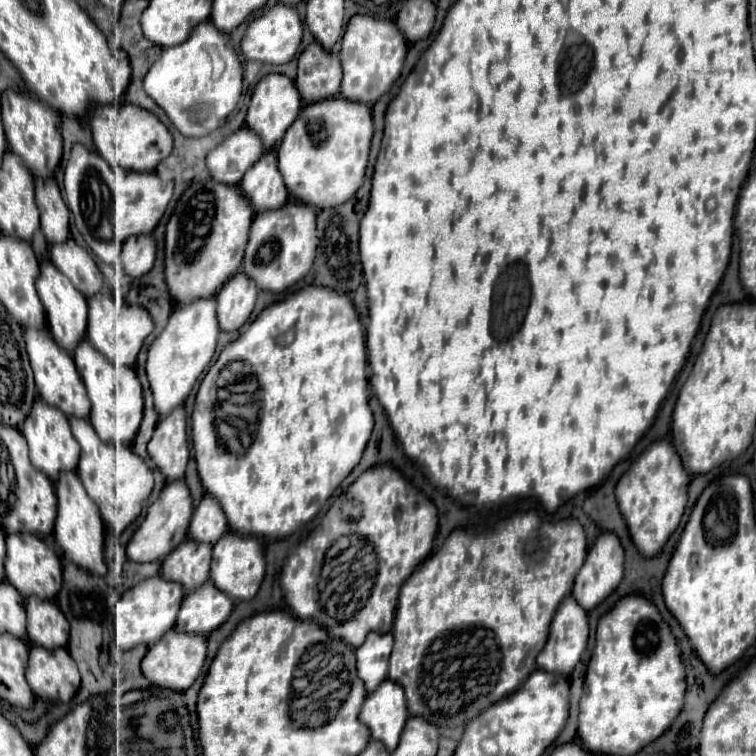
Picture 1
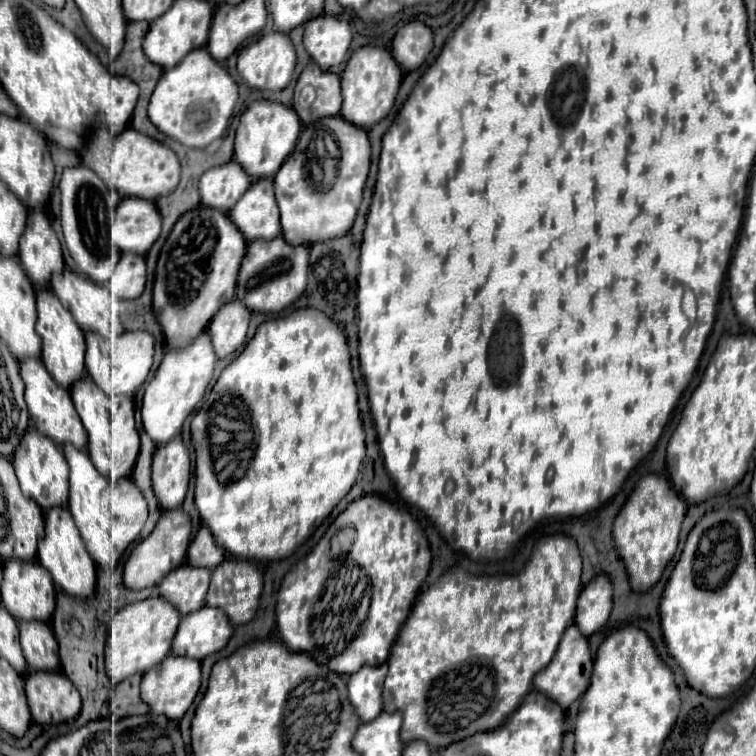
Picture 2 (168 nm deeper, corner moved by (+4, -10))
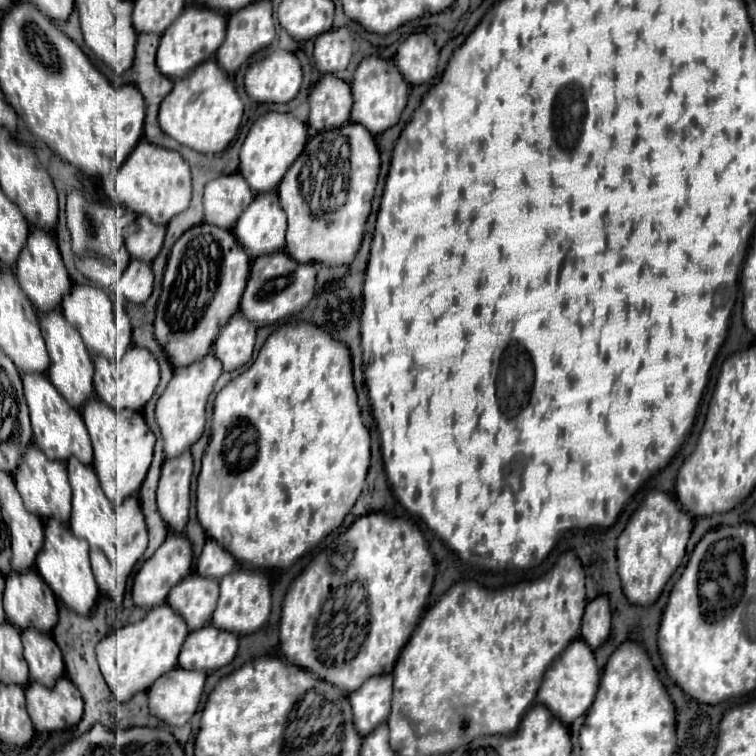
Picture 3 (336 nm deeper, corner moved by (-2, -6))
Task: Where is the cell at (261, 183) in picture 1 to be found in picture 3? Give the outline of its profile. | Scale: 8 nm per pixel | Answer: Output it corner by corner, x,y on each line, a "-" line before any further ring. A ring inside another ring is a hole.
271,190
271,192
265,192
265,194
257,194
253,198
253,202
239,216
239,220
233,228
233,234
237,234
237,240
241,242
241,246
245,246
245,250
249,252
249,256
253,260
259,254
271,254
273,250
283,250
285,230
287,230
287,216
285,216
285,212
279,204
277,192

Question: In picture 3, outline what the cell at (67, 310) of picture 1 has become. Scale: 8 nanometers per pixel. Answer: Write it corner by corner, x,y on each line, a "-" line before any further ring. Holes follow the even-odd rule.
51,310
49,314
41,314
41,332
47,342
47,352
51,356
51,366
47,370
49,380
59,390
59,394
73,406
81,408
93,396
93,362
83,344
81,334
77,334
75,326
69,326
67,318
61,310

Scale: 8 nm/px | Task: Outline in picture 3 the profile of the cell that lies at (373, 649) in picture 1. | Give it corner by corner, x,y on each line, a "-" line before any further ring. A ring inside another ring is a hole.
391,674
371,676
363,682
361,688
349,694
349,702
353,708
353,720
361,736
369,734
369,730
377,728
381,722
387,722
391,710
391,692
393,678

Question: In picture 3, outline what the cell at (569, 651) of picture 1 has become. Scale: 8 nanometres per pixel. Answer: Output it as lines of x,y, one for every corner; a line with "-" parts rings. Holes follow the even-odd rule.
577,638
545,672
541,690
537,692
537,702
549,706
549,710
553,710
553,714
557,714
565,724
571,724
577,716
587,712
587,708
595,698
597,686
599,686
599,668
593,650
587,646
583,638

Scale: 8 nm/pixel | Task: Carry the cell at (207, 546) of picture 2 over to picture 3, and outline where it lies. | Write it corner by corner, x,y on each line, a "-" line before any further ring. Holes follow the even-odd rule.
209,538
197,560
197,574
221,580
233,568
235,568
235,558
223,546
219,546
215,540

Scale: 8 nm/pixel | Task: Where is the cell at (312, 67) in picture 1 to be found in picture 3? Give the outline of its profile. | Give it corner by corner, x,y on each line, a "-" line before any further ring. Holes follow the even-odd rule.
323,74
309,92
309,126
319,132
343,126
349,122
351,106
349,84
333,74

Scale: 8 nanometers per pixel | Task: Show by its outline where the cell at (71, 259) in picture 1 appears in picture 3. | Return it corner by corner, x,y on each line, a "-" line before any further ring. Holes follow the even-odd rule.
75,284
71,292
63,298
61,310
65,318
79,330
89,354
101,354
109,360
115,358
117,352
117,330
115,330
115,314
113,302
109,300
107,292
95,284

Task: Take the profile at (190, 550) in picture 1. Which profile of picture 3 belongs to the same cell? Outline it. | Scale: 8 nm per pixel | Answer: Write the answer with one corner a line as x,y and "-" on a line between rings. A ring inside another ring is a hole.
191,574
173,586
167,602
185,618
189,630
197,630
197,626
205,626
205,622
211,620
217,594
219,584
215,580

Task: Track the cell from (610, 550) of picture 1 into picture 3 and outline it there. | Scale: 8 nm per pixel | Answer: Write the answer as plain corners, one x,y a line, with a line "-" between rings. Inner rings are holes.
597,596
585,608
585,618
581,624
581,636
595,650
609,636
609,628
611,628
609,598

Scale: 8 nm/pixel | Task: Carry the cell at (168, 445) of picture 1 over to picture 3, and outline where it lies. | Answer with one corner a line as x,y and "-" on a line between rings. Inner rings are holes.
189,452
163,462
157,488
157,508
161,510
165,524
175,532
183,532
189,518
191,476
193,456

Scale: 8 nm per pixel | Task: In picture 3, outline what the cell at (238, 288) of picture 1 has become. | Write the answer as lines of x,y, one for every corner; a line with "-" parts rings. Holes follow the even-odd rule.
241,312
229,318
229,322
221,328
213,344
213,354
221,360
223,370
227,372
237,370
251,360
255,346
255,332
257,324
247,320

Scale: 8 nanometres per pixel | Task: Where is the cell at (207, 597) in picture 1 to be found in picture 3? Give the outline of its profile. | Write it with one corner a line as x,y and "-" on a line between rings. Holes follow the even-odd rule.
205,624
203,628
189,632
179,654
178,666
205,672
227,666
237,652
237,642
239,638
233,632

